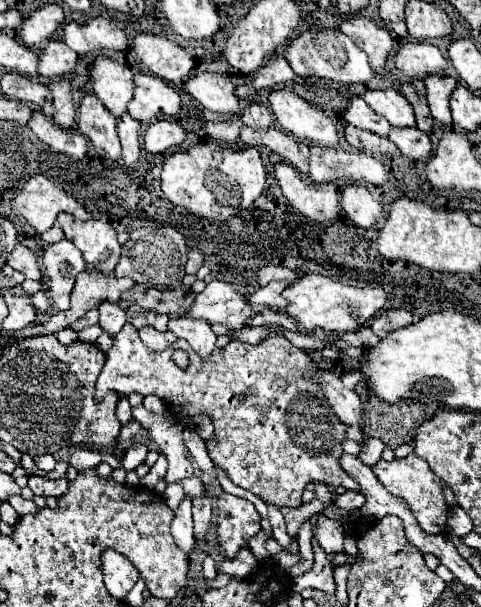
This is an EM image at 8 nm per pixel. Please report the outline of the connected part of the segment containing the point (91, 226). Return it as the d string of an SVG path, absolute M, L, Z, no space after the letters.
M66 212L58 214L58 224L62 226L66 238L84 254L88 268L102 274L114 272L120 258L120 244L116 240L116 230L110 224L100 220L82 222Z

